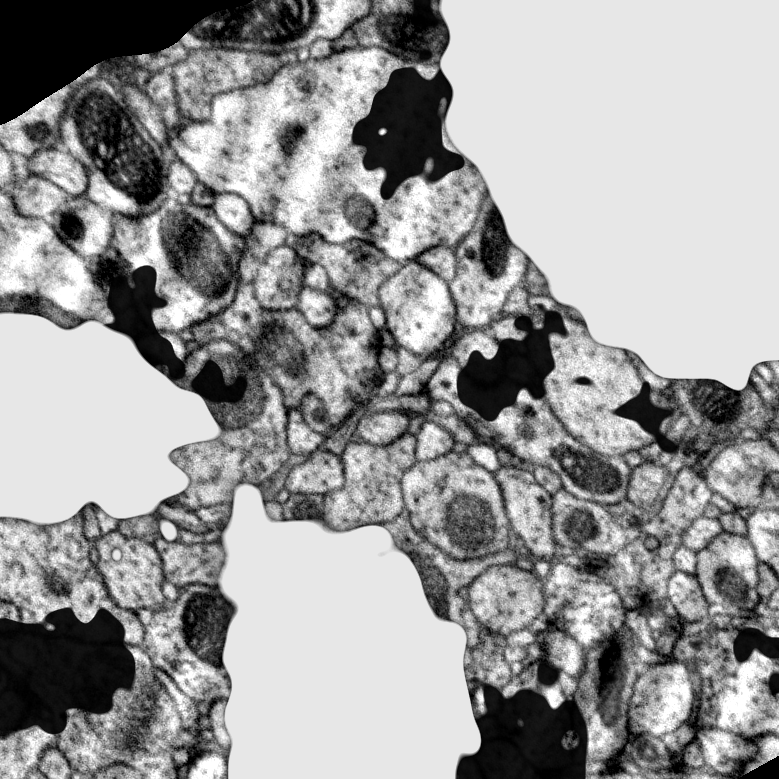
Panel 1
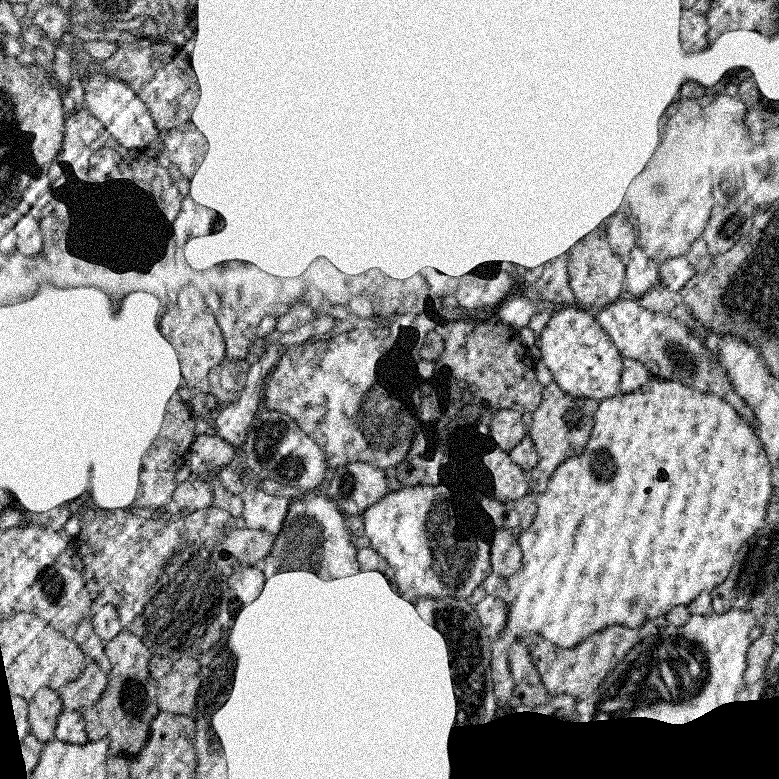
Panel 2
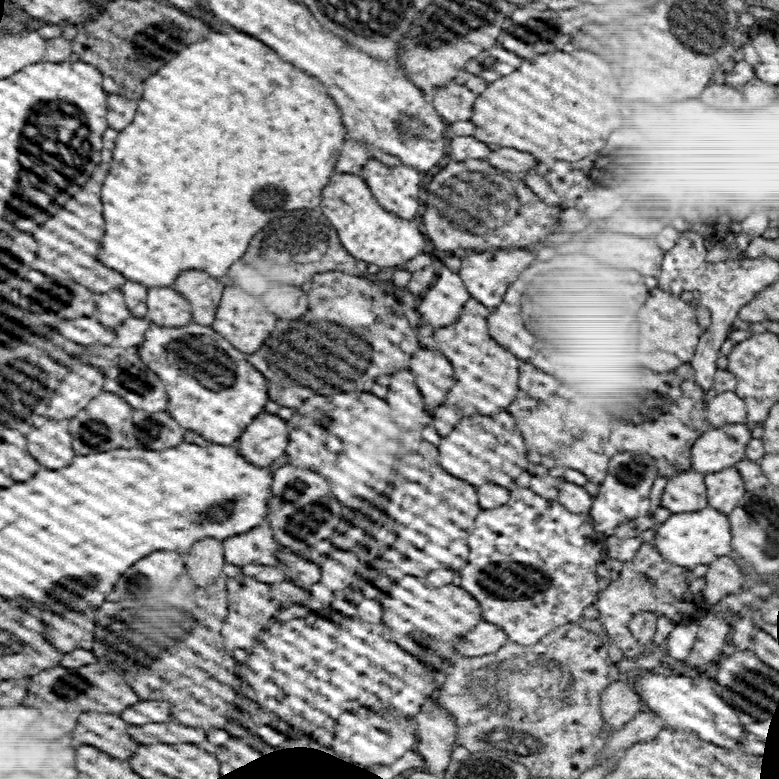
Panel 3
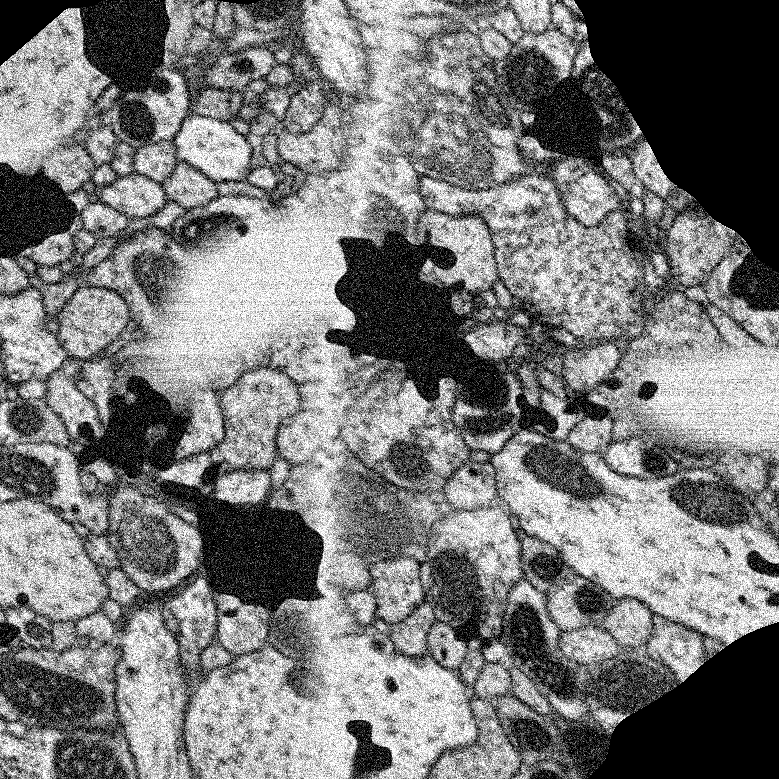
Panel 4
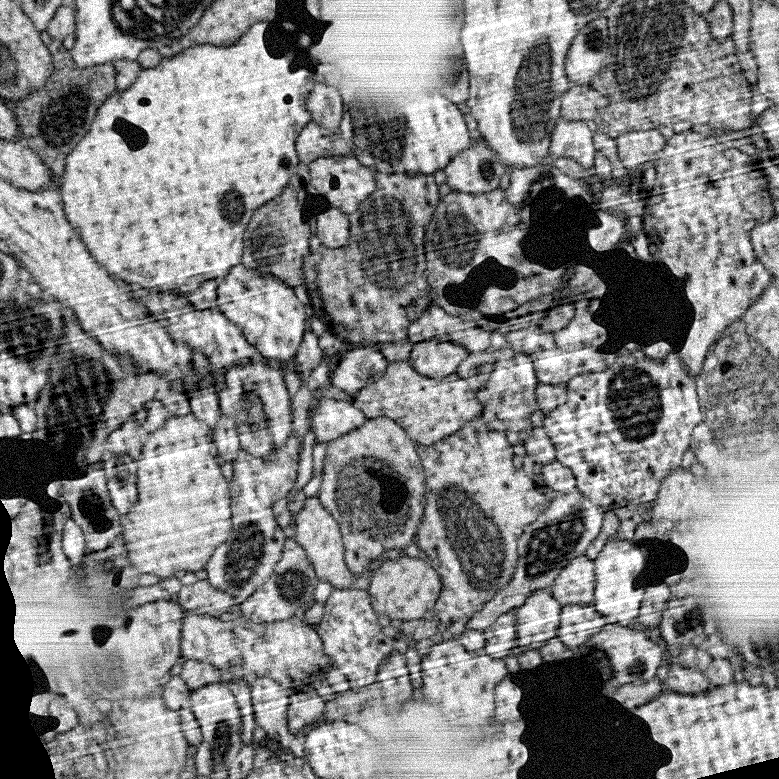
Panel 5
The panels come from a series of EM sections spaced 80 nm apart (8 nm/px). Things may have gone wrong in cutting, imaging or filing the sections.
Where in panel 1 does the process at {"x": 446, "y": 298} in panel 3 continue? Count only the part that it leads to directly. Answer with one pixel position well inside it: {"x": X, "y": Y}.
{"x": 379, "y": 429}

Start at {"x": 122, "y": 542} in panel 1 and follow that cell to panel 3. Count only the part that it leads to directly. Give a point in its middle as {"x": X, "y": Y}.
{"x": 424, "y": 620}

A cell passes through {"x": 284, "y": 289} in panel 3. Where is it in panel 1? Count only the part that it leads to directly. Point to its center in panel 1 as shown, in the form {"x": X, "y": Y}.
{"x": 317, "y": 307}

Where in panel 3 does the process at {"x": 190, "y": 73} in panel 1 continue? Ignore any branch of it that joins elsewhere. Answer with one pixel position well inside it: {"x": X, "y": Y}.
{"x": 69, "y": 243}

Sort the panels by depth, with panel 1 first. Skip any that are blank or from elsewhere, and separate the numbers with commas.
1, 2, 5, 4, 3

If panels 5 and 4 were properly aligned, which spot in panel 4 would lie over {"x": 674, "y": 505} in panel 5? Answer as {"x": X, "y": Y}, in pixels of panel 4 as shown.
{"x": 316, "y": 150}

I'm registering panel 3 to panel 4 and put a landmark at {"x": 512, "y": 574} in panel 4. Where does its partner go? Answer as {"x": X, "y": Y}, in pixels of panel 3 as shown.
{"x": 168, "y": 407}

